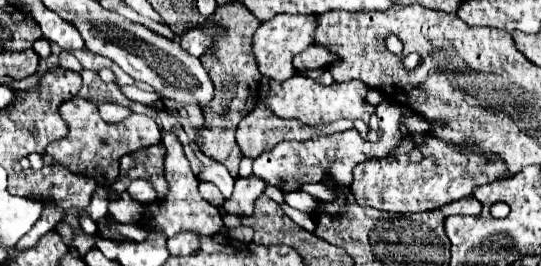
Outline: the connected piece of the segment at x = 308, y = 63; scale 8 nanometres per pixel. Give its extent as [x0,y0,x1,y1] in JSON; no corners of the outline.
[294,44,338,72]

